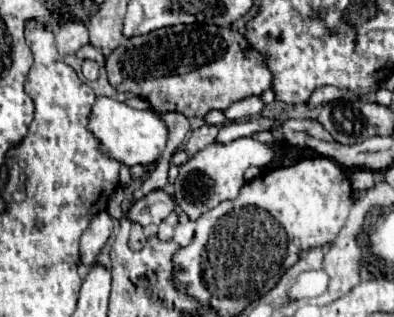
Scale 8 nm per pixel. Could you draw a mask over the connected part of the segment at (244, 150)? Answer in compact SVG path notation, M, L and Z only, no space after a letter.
M240 137L232 143L212 143L198 151L190 161L186 161L180 167L180 175L176 177L176 187L174 187L174 197L176 203L182 207L182 211L196 221L202 213L214 209L218 203L226 199L234 199L244 185L244 171L252 165L264 167L268 165L276 155L280 147L274 143L262 143L252 137Z

